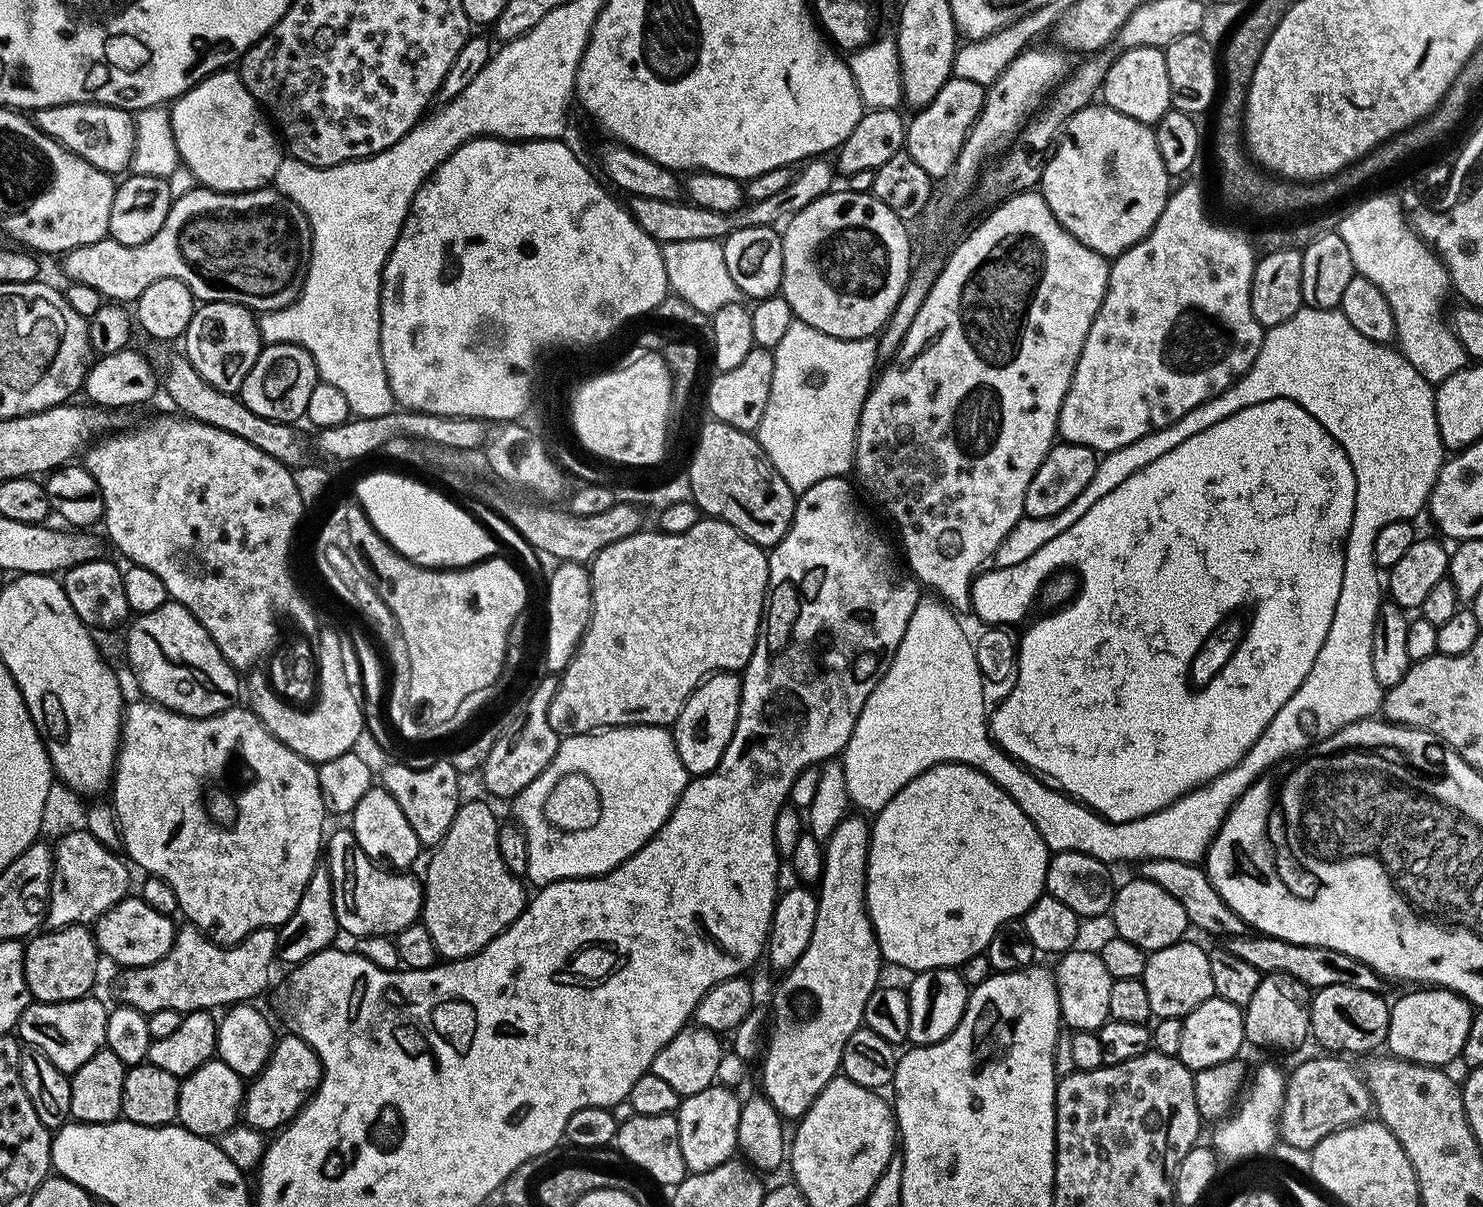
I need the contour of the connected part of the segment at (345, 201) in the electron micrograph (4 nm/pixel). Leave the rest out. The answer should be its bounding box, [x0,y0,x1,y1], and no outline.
[258,158,404,418]

